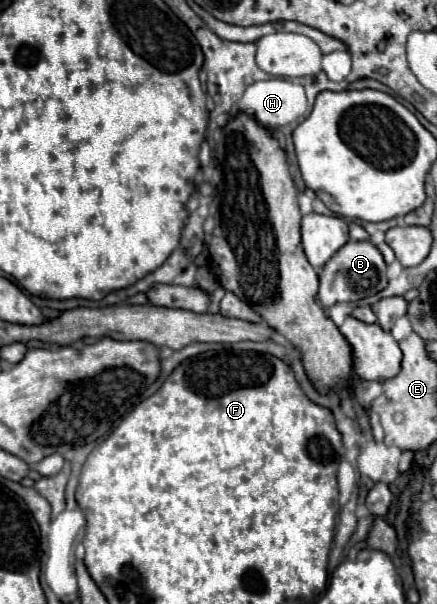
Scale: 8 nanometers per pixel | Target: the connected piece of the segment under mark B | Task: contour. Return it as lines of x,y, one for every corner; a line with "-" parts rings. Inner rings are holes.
349,241
349,245
343,245
329,259
329,265
325,265
325,269
319,271
317,301
323,307
331,307
335,303
355,303
363,297
375,295
377,291
387,287
385,271
387,265
381,257
381,251
371,241

